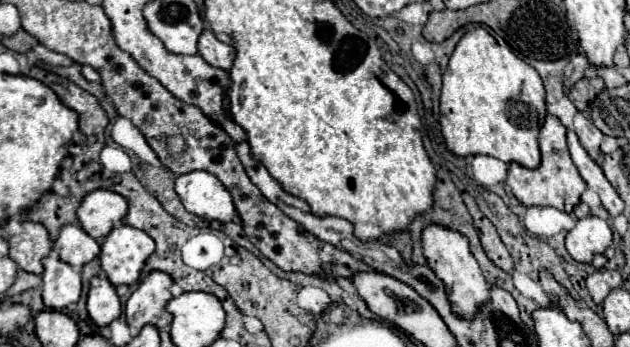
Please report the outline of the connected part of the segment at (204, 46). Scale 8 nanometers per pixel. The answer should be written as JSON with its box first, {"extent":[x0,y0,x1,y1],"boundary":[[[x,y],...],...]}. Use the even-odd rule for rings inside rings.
{"extent":[198,30,236,70],"boundary":[[[204,30],[202,36],[198,38],[198,54],[210,66],[216,66],[216,68],[222,68],[222,70],[230,70],[236,52],[234,52],[232,46],[220,42],[210,30]]]}

